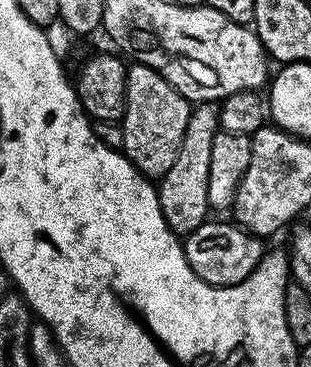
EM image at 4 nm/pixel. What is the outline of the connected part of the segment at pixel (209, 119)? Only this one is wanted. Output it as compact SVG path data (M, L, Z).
M215 102L196 103L189 112L183 144L179 144L179 156L175 156L175 164L171 164L171 169L159 179L159 208L163 208L163 220L167 220L167 224L178 236L195 232L195 228L199 228L210 217L207 179L211 172L211 147L220 129L220 105Z

